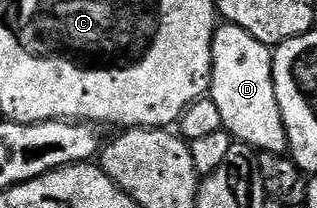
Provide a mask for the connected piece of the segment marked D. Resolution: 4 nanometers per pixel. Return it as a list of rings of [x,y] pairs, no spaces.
[[[221,24],[213,33],[211,97],[215,108],[219,108],[222,127],[228,130],[236,141],[252,146],[261,154],[285,154],[288,151],[289,141],[283,124],[283,116],[279,112],[279,100],[275,96],[273,83],[273,50],[264,46],[259,40],[255,40],[251,32],[243,32],[243,28],[238,26]]]

